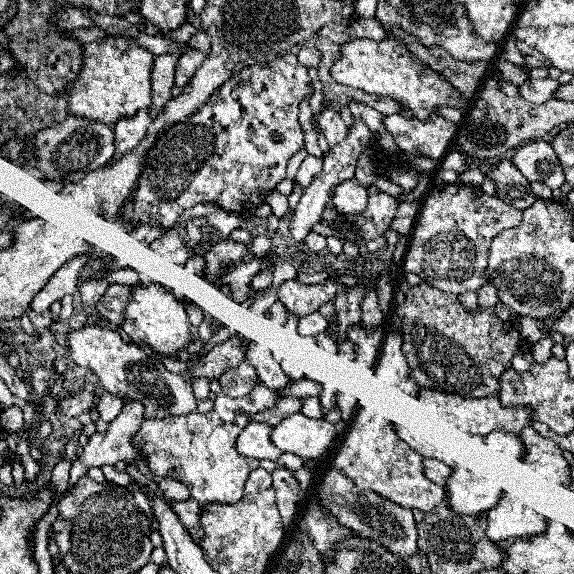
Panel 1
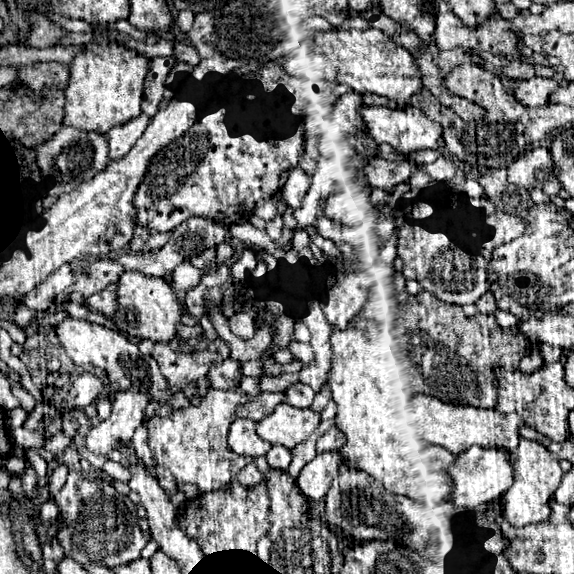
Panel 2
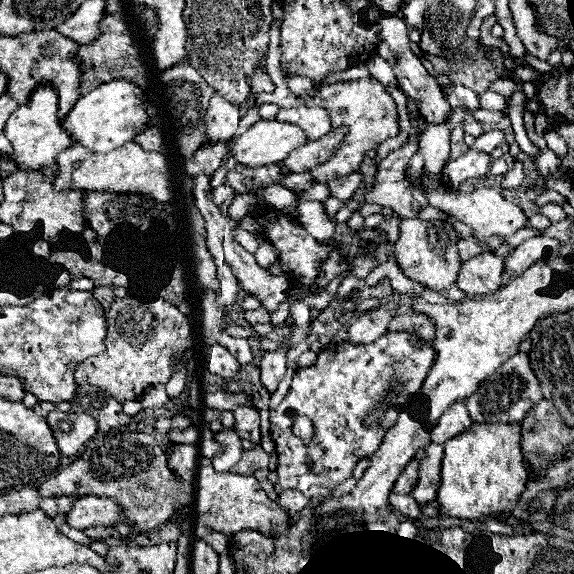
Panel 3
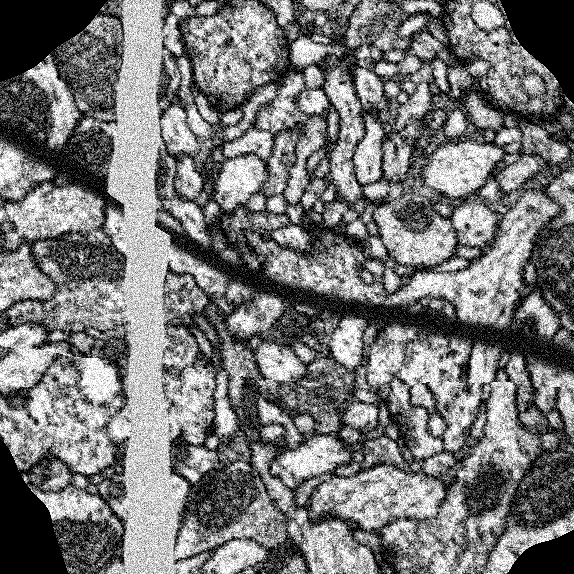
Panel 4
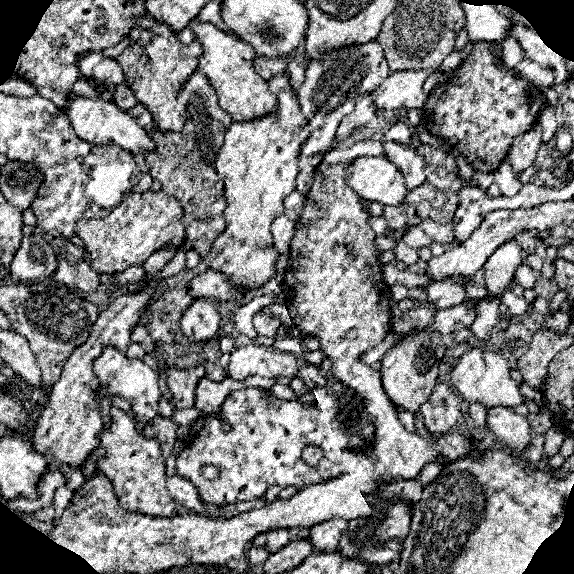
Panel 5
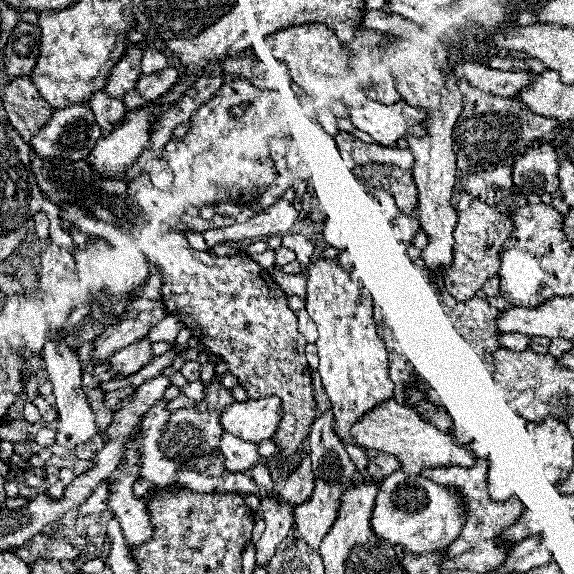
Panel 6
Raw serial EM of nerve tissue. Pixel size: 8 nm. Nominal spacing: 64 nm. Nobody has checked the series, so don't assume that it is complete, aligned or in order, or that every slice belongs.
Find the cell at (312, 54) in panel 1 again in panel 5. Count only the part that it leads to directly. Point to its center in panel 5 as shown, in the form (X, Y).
(184, 491)

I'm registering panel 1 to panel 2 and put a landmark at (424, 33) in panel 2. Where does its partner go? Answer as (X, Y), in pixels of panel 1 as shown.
(437, 43)

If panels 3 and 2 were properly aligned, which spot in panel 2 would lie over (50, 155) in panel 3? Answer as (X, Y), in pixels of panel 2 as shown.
(517, 448)

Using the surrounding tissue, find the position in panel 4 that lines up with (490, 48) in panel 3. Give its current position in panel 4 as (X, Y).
(386, 4)

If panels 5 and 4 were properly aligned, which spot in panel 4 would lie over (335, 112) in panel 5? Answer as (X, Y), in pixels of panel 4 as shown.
(168, 181)

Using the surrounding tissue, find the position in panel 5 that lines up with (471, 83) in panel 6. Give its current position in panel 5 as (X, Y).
(47, 370)

